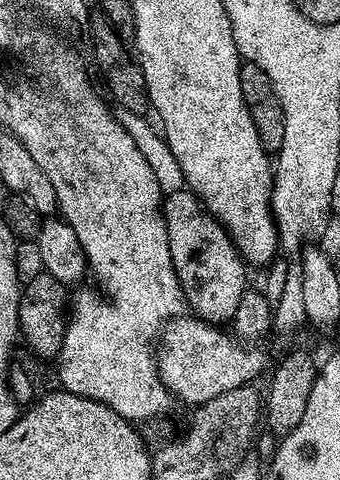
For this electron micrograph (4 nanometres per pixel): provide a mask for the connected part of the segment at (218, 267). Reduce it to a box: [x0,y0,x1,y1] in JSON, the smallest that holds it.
[162,190,248,326]

